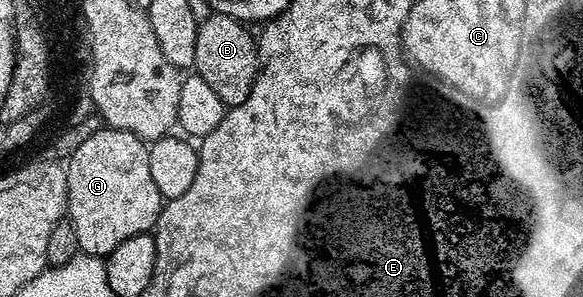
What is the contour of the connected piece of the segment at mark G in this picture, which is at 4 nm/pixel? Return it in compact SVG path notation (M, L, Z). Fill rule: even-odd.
M102 128L94 132L89 140L74 152L65 162L67 172L67 212L73 232L77 232L77 244L84 254L92 254L95 258L106 259L107 255L117 248L117 244L125 244L129 236L145 234L155 229L155 222L163 211L165 199L157 192L157 184L153 180L149 168L149 146L144 139L133 132Z

